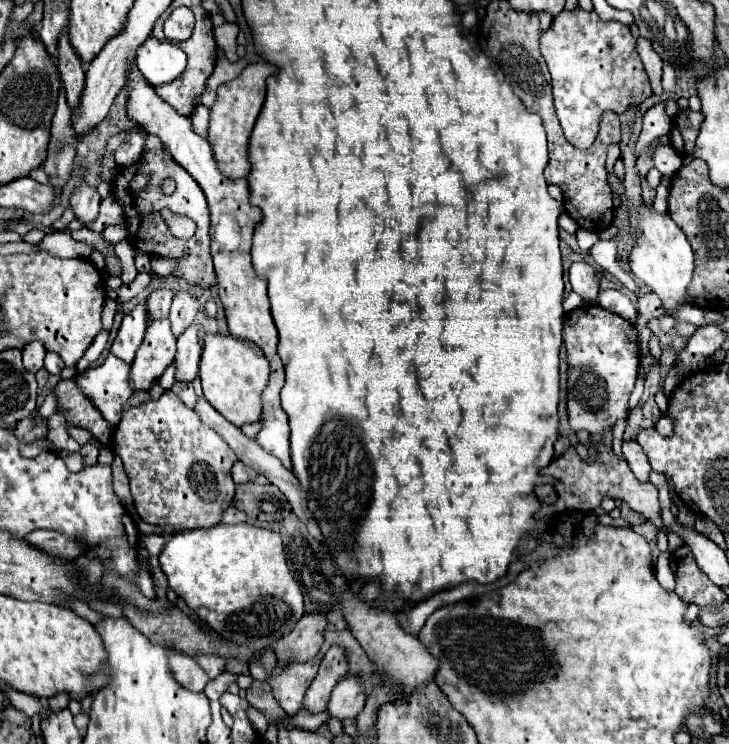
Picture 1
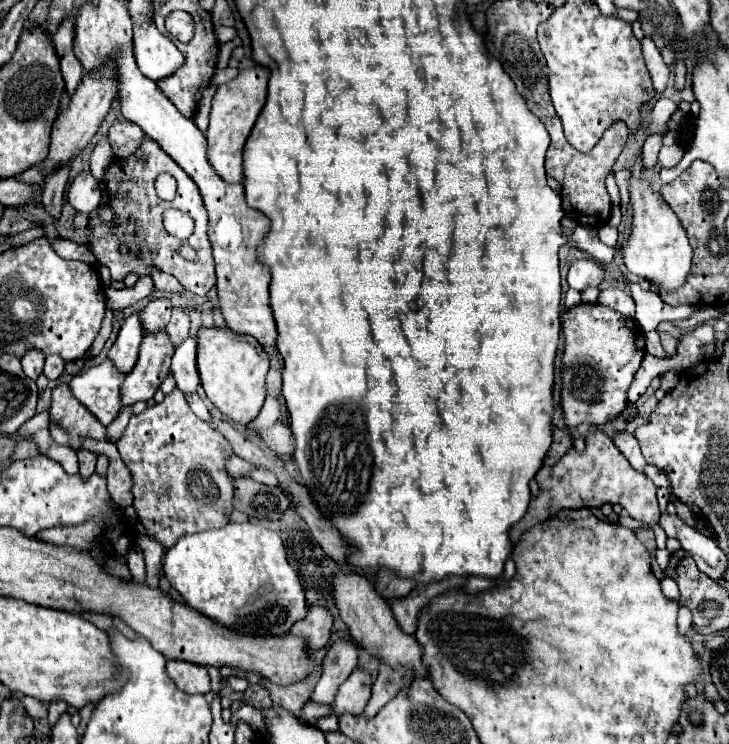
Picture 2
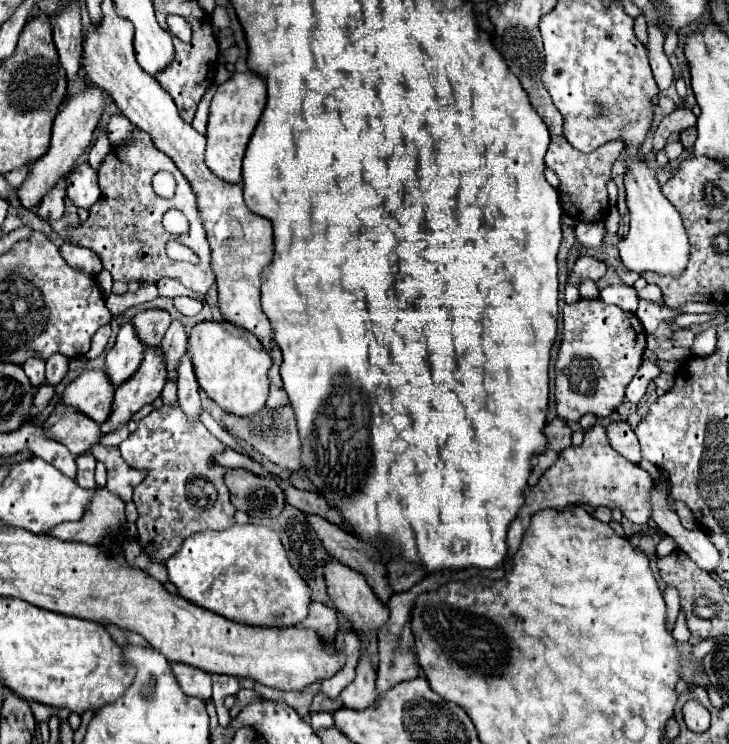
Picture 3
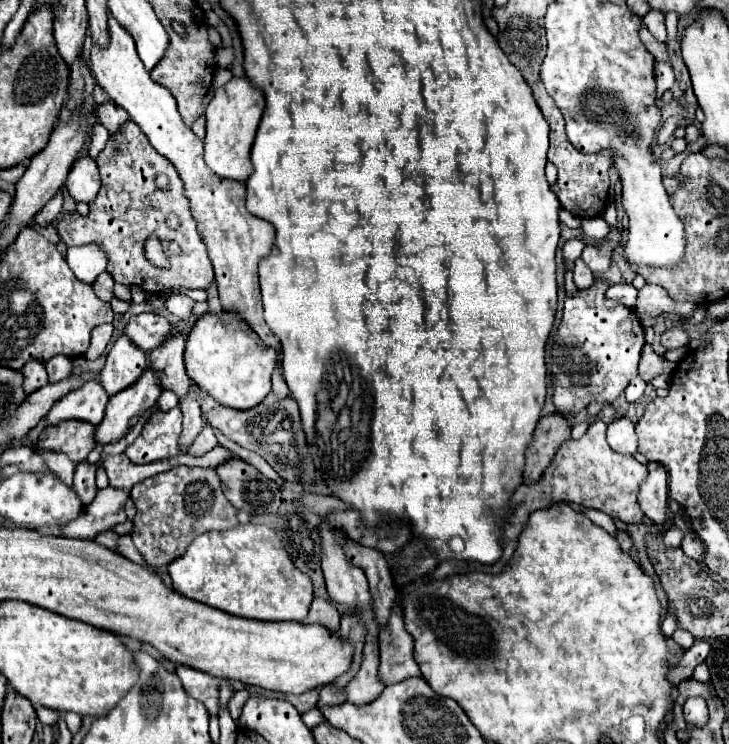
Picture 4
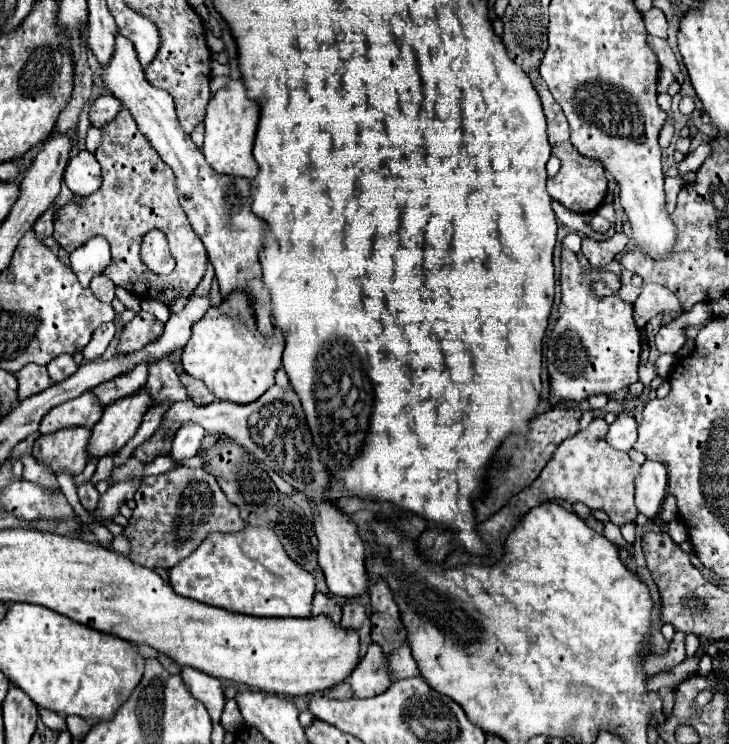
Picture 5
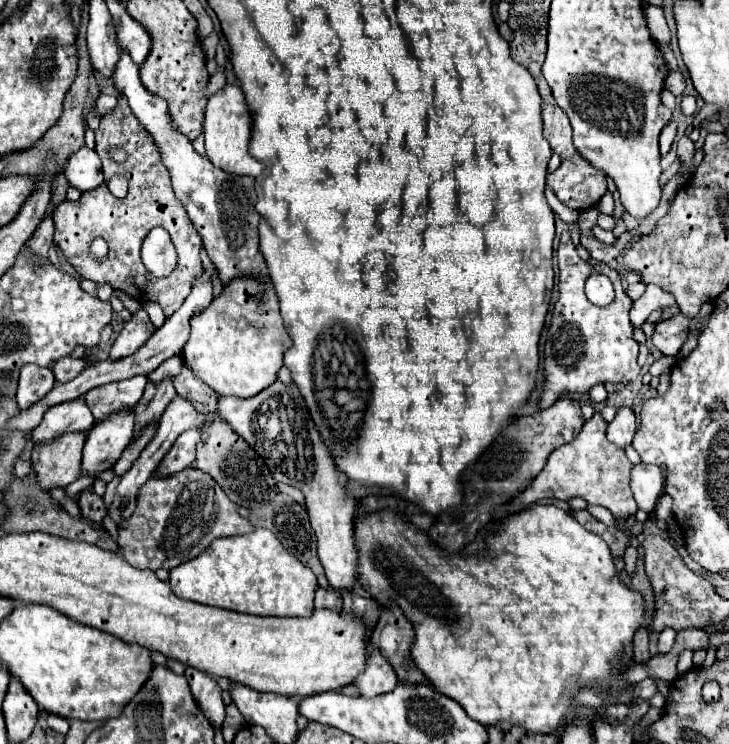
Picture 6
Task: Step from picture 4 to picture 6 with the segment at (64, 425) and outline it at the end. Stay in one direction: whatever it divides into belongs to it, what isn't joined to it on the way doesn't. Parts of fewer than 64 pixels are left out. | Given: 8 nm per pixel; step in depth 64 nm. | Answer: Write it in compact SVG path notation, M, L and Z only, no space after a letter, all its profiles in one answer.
M86 432L62 434L56 440L40 442L32 450L32 468L42 488L68 486L82 474L82 448Z

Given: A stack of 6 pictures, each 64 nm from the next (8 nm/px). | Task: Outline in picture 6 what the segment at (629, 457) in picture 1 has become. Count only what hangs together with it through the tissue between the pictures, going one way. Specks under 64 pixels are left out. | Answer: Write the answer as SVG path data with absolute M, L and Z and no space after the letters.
M620 408L616 412L616 418L608 424L608 432L606 432L606 438L620 446L620 448L626 448L632 444L636 436L636 422L634 422L634 412L630 408Z

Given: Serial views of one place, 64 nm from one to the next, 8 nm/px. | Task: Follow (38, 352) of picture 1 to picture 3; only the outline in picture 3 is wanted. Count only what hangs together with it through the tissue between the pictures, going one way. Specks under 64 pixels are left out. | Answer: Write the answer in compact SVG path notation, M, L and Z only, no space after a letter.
M32 356L30 360L26 360L24 364L22 364L22 368L24 368L24 372L26 372L26 376L30 378L30 382L34 384L34 386L40 386L46 378L44 378L44 360L38 360L36 356Z

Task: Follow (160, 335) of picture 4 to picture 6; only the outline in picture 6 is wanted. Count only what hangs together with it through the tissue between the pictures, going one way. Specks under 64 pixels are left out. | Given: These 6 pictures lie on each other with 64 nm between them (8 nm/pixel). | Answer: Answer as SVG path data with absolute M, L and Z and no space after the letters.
M130 320L120 336L116 338L112 350L110 350L110 358L112 360L118 360L118 358L124 358L124 356L130 356L134 354L152 334L156 332L156 328L152 326L152 322L142 322L142 320Z

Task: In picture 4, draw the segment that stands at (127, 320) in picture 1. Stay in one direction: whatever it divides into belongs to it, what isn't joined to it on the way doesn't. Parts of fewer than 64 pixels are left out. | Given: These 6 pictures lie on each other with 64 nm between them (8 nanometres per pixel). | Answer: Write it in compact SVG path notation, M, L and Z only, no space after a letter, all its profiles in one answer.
M122 334L106 356L106 366L100 372L100 382L104 390L112 396L122 388L134 384L134 380L138 380L146 366L146 354L128 336Z

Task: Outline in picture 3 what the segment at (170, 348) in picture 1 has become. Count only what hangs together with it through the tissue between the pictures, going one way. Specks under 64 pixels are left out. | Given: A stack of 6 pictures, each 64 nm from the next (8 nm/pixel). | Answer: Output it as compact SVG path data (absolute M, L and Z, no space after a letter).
M144 346L140 368L134 372L134 376L116 388L114 412L110 414L110 420L100 426L102 434L120 428L144 404L154 402L166 384L166 376L166 356L160 346Z

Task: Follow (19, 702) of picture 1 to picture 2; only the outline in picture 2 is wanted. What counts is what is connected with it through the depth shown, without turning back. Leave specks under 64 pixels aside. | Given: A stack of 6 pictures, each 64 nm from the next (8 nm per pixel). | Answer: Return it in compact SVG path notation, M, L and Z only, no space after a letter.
M12 694L12 698L18 700L20 704L24 704L26 712L28 712L32 718L46 718L48 710L46 710L46 706L44 706L42 702L38 702L38 700L34 700L34 698L28 698L28 696L20 696L20 694Z

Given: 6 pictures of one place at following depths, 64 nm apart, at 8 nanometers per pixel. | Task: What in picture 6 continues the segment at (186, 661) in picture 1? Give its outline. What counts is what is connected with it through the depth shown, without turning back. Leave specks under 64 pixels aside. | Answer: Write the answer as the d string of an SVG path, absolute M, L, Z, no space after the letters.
M186 668L184 676L190 684L194 698L198 700L198 706L206 712L206 718L212 722L212 726L220 728L226 706L222 702L222 690L220 690L218 682L212 676L208 676L196 668Z

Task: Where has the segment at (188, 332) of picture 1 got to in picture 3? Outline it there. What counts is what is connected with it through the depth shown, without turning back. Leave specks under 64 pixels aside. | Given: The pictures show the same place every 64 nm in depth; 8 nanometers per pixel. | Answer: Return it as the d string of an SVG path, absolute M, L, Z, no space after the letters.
M188 352L178 360L176 372L178 372L178 380L176 380L178 382L178 400L182 404L182 410L196 420L198 412L200 412L200 396L198 396L200 386L196 382L192 360L190 360Z

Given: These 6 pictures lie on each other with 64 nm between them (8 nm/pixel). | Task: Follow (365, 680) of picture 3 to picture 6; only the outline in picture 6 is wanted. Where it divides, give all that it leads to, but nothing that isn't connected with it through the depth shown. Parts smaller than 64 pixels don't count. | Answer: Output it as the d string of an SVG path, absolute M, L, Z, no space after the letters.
M376 648L376 650L370 650L366 658L366 668L354 680L354 684L364 698L370 698L370 696L378 696L378 694L394 690L394 686L398 684L398 676L392 670L390 662Z

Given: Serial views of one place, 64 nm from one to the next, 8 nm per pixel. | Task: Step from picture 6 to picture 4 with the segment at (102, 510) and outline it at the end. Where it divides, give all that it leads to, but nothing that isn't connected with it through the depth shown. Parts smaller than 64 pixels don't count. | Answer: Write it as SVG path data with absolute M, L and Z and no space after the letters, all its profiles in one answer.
M82 462L76 464L76 474L74 474L74 490L78 492L78 496L82 498L84 504L90 504L90 500L96 496L96 482L94 482L94 472L96 466Z

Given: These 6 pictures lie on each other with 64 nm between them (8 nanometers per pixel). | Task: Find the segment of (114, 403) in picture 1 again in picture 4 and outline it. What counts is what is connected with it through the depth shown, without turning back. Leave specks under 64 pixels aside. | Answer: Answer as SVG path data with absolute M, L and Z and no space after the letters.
M94 376L92 380L84 382L84 386L72 390L62 400L58 400L58 404L54 404L54 408L48 412L46 424L58 424L62 420L76 418L98 426L104 418L108 400L110 396L102 388L98 376Z

